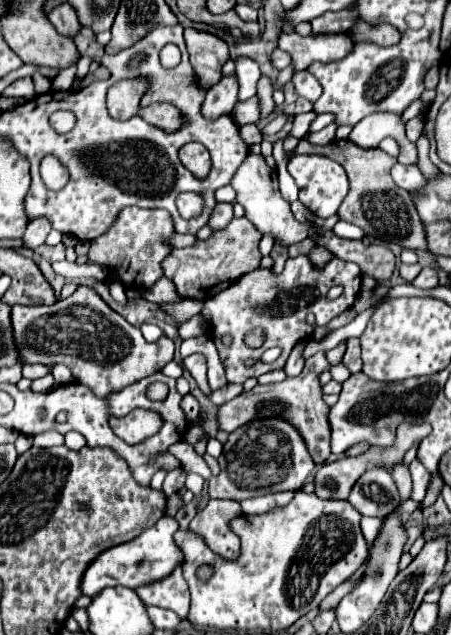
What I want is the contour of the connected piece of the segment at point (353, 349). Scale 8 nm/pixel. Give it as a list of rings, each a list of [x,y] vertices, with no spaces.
[[[348,339],[346,343],[346,353],[344,353],[344,365],[350,369],[350,373],[358,373],[362,369],[362,359],[360,359],[360,341]]]

